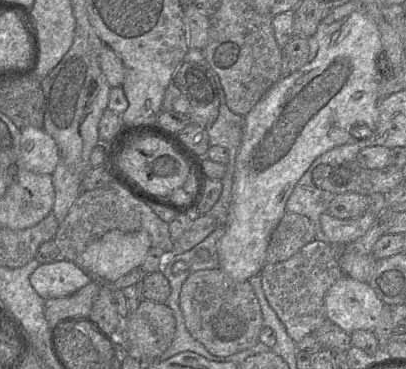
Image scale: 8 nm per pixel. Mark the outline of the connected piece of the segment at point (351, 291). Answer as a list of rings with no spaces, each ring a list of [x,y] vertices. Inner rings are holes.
[[[343,276],[327,291],[324,304],[326,318],[347,334],[357,330],[374,331],[384,306],[367,282],[360,282],[348,276]]]

